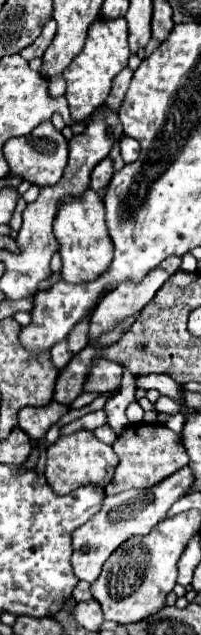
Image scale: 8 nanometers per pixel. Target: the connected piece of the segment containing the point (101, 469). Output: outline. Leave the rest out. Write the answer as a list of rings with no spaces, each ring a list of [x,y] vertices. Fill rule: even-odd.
[[[77,431],[71,435],[61,435],[49,449],[47,449],[47,467],[45,477],[47,483],[55,489],[55,493],[71,493],[73,489],[95,483],[105,487],[111,477],[113,469],[117,465],[117,455],[113,453],[111,445],[101,443],[93,431]]]

